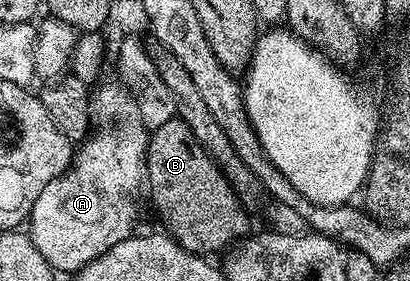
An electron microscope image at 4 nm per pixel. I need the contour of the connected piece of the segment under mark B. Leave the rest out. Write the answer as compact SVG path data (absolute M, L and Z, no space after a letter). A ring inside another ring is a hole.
M179 116L151 131L146 159L146 182L147 185L152 185L152 198L160 205L160 218L165 226L163 229L191 254L213 256L212 254L218 253L219 250L227 251L249 233L249 211L240 205L234 188L228 182L228 177L220 171L218 163L208 155L194 136L194 132Z

